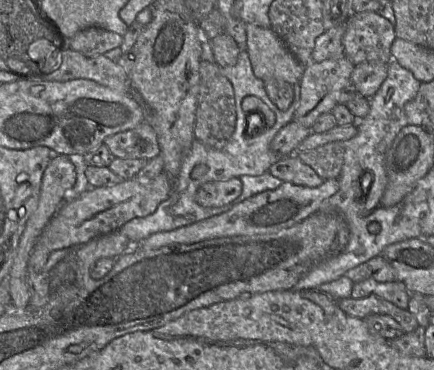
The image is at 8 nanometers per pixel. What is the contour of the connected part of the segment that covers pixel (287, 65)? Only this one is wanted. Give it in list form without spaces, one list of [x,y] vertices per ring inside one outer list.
[[[247,23],[247,47],[254,75],[261,79],[282,79],[292,85],[299,83],[304,66],[288,50],[271,28]]]

